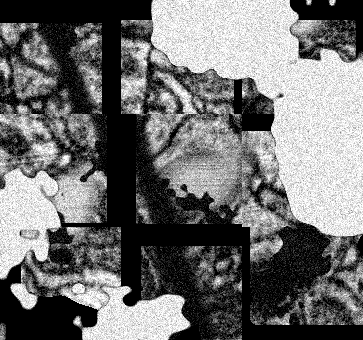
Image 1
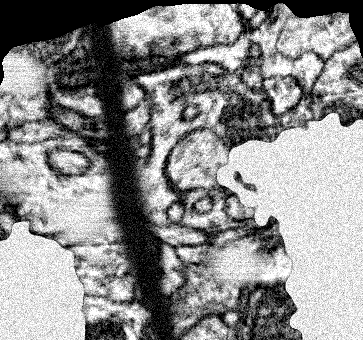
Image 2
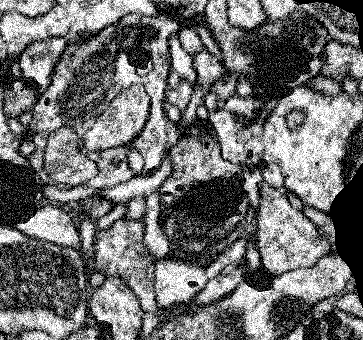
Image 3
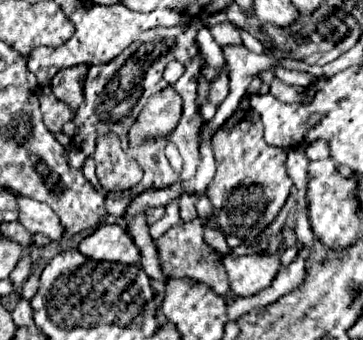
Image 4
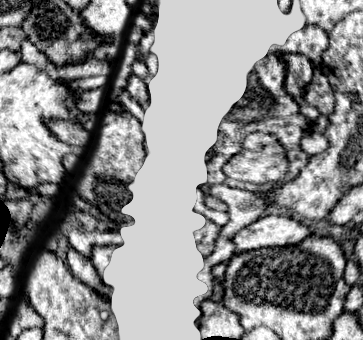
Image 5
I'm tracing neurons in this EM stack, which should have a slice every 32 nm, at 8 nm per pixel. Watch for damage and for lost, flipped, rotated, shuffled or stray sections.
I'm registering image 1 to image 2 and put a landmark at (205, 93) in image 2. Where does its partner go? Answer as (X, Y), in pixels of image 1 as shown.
(90, 67)

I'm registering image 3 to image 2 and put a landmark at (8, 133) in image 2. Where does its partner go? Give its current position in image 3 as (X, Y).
(346, 87)

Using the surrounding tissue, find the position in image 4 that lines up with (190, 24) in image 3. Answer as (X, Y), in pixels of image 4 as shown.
(221, 18)

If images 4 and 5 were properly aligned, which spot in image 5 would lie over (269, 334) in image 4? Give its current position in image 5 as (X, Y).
(108, 327)

